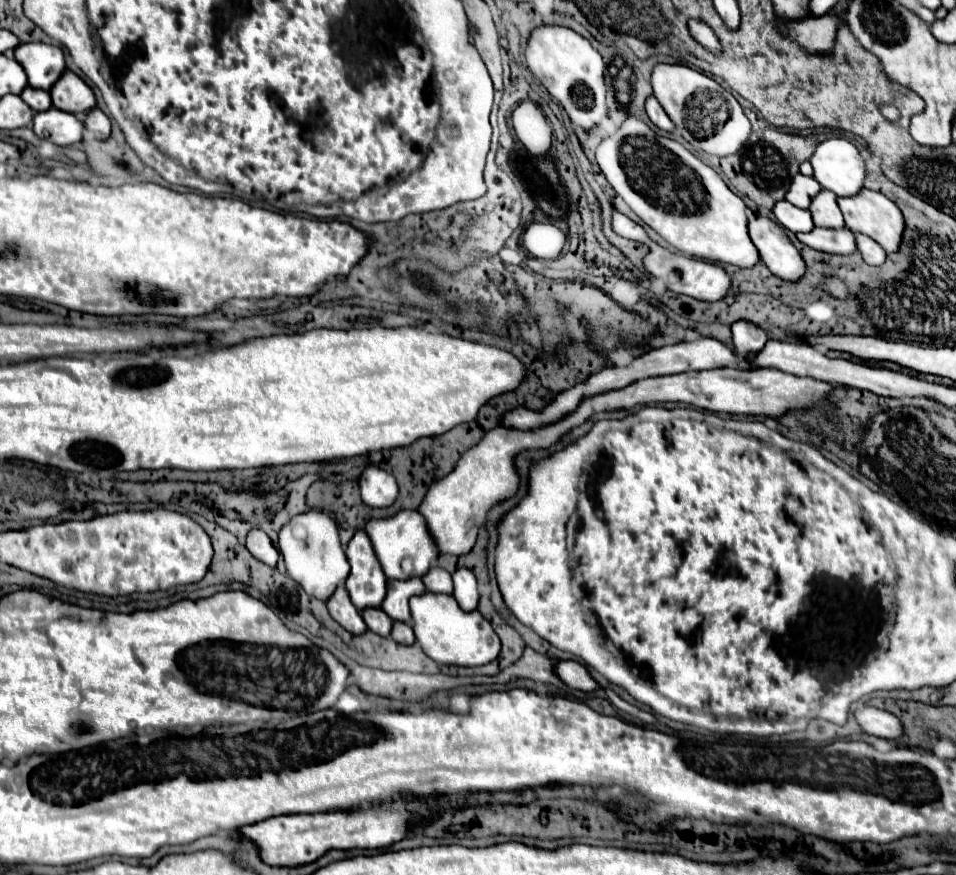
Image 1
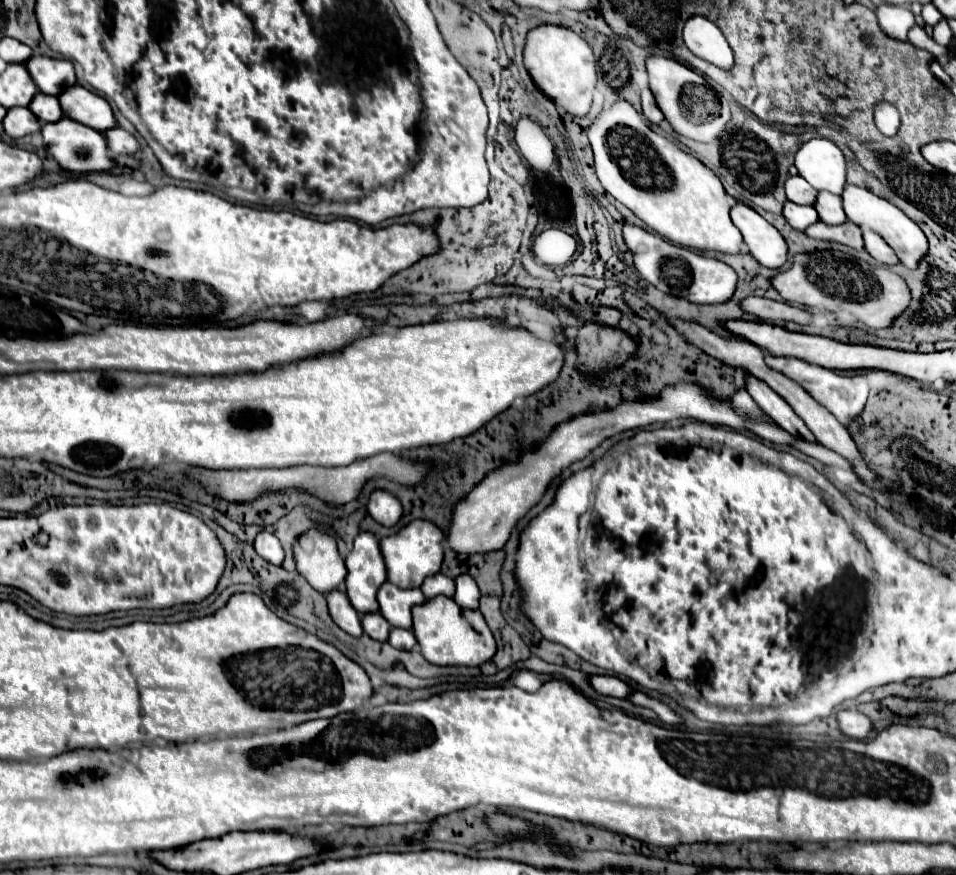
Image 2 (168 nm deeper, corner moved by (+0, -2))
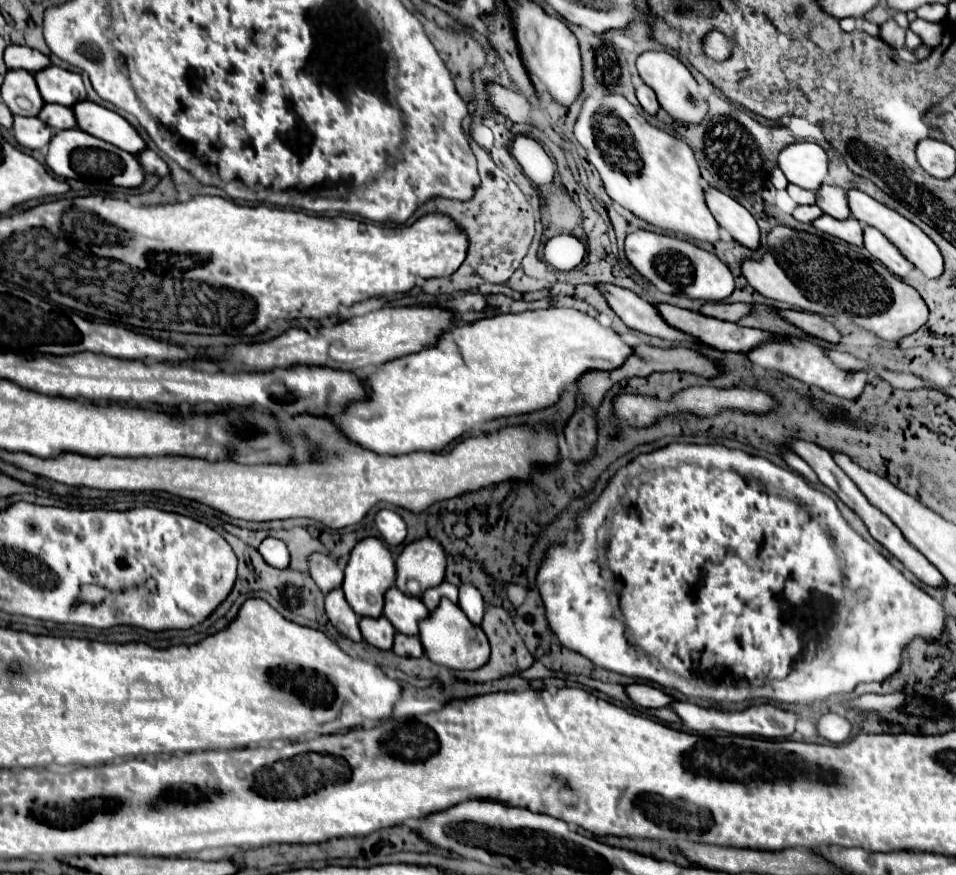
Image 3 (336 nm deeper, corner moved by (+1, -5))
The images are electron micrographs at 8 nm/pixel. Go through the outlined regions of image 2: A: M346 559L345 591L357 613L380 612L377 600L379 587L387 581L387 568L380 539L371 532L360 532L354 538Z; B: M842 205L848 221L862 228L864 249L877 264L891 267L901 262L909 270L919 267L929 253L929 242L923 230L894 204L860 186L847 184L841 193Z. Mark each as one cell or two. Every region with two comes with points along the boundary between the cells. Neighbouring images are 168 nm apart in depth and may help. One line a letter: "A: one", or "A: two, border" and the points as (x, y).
A: one
B: two, border (862, 229), (868, 227), (875, 231), (892, 249), (900, 261)

